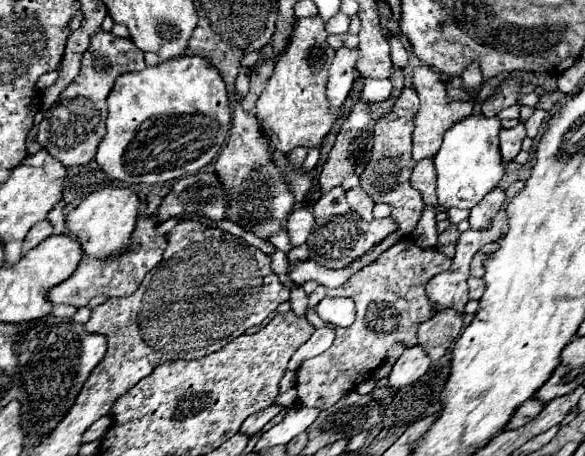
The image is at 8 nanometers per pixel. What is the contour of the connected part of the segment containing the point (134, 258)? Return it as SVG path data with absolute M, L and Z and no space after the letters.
M139 216L137 218L137 232L147 234L147 242L135 250L135 252L127 252L121 260L115 260L115 264L101 264L101 262L109 262L109 260L95 260L93 256L83 256L77 272L73 272L73 276L69 276L69 280L65 280L63 284L57 284L55 288L51 288L47 292L47 300L51 304L71 304L71 306L87 306L89 300L93 296L105 294L105 296L131 296L143 282L143 278L147 276L149 270L153 270L161 260L163 260L163 252L167 248L167 236L159 236L157 232L157 222L151 216Z

